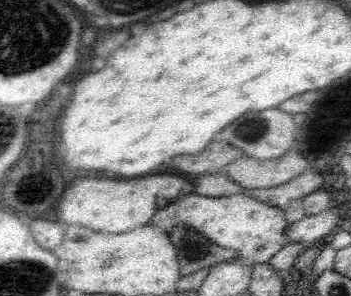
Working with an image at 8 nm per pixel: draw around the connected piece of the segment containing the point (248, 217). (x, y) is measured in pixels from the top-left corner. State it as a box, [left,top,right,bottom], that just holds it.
[146,193,289,264]

